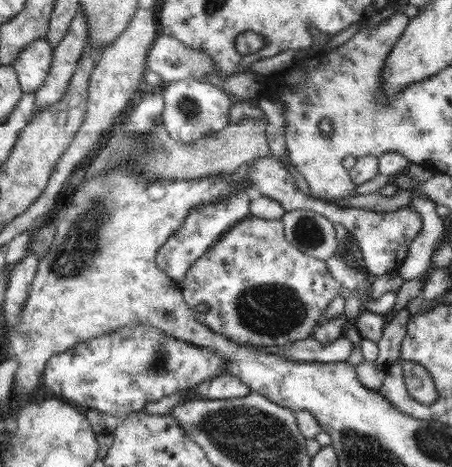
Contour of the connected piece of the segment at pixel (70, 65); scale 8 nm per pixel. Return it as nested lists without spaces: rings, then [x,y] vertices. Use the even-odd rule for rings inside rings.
[[[82,8],[72,19],[68,32],[53,48],[52,64],[42,86],[35,90],[36,107],[54,104],[64,96],[68,83],[88,45],[88,21]]]

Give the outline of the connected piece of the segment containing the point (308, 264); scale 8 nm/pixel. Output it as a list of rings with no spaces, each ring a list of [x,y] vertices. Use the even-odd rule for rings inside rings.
[[[249,216],[242,221],[234,225],[229,231],[227,231],[221,238],[215,242],[207,251],[200,256],[200,258],[191,264],[191,267],[186,272],[185,278],[180,282],[182,289],[182,296],[186,304],[189,304],[190,308],[194,310],[196,320],[206,325],[212,332],[236,342],[236,344],[242,344],[242,346],[260,346],[262,348],[269,347],[288,347],[292,345],[294,341],[304,340],[308,337],[312,337],[315,325],[318,325],[322,319],[324,310],[328,308],[330,300],[334,300],[334,297],[338,296],[338,290],[341,288],[341,283],[335,280],[329,272],[328,262],[324,262],[307,255],[305,252],[294,248],[290,244],[285,236],[283,224],[281,220],[261,220],[260,218]]]

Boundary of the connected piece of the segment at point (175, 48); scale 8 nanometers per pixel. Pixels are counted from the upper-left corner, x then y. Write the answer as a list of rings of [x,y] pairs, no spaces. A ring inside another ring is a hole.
[[[165,32],[157,35],[148,51],[147,71],[156,72],[164,84],[204,79],[216,73],[216,64],[204,52],[192,50]]]

